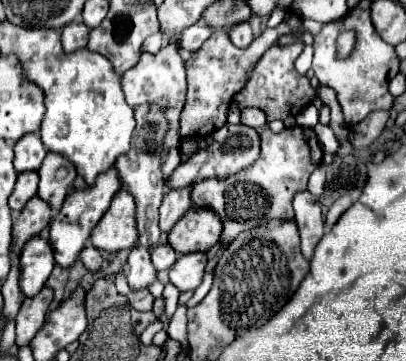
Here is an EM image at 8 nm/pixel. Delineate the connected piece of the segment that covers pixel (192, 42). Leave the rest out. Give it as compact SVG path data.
M199 20L195 26L191 26L191 28L187 28L181 36L181 48L187 48L189 52L193 52L193 50L197 50L197 46L201 46L209 36L211 36L211 32L213 30L209 30L207 26L205 26L205 20Z

